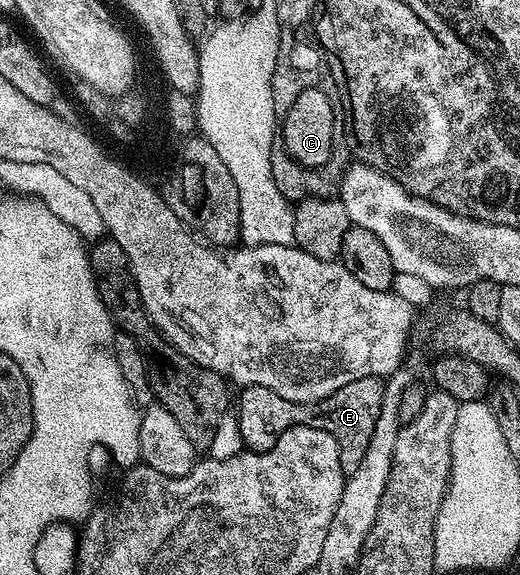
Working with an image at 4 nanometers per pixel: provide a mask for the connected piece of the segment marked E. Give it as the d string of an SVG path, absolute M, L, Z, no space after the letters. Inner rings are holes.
M375 375L362 377L362 381L350 381L350 385L342 385L342 389L317 403L295 403L278 397L278 393L270 389L245 387L239 392L240 408L234 411L234 418L240 427L244 447L249 451L259 452L274 446L277 435L288 427L313 427L330 433L330 437L338 441L341 463L355 464L362 461L362 453L366 453L366 445L370 445L370 433L374 433L374 423L378 421L384 385L385 380Z

